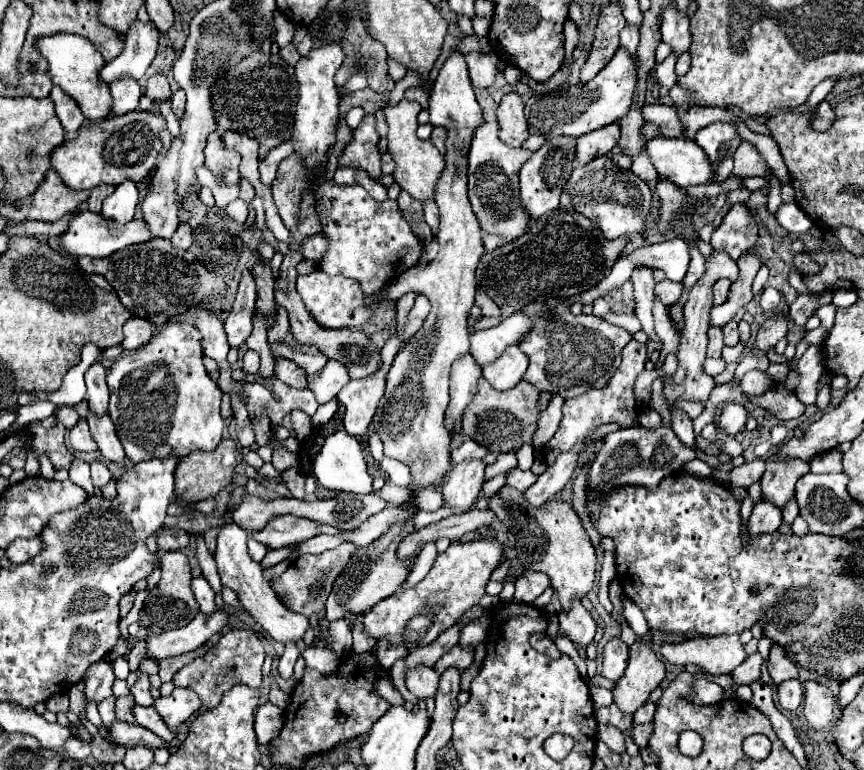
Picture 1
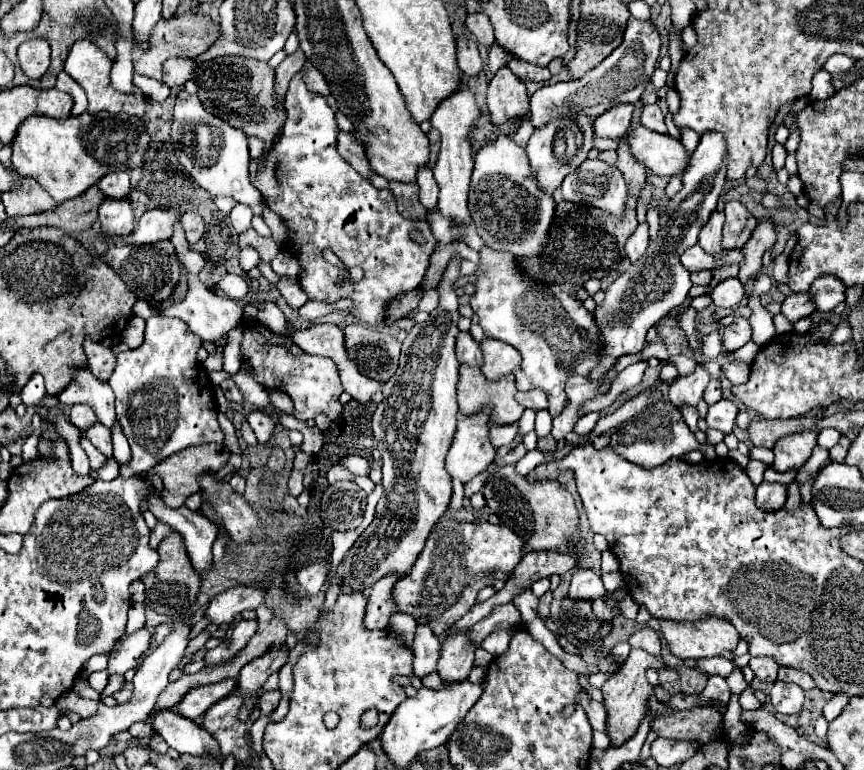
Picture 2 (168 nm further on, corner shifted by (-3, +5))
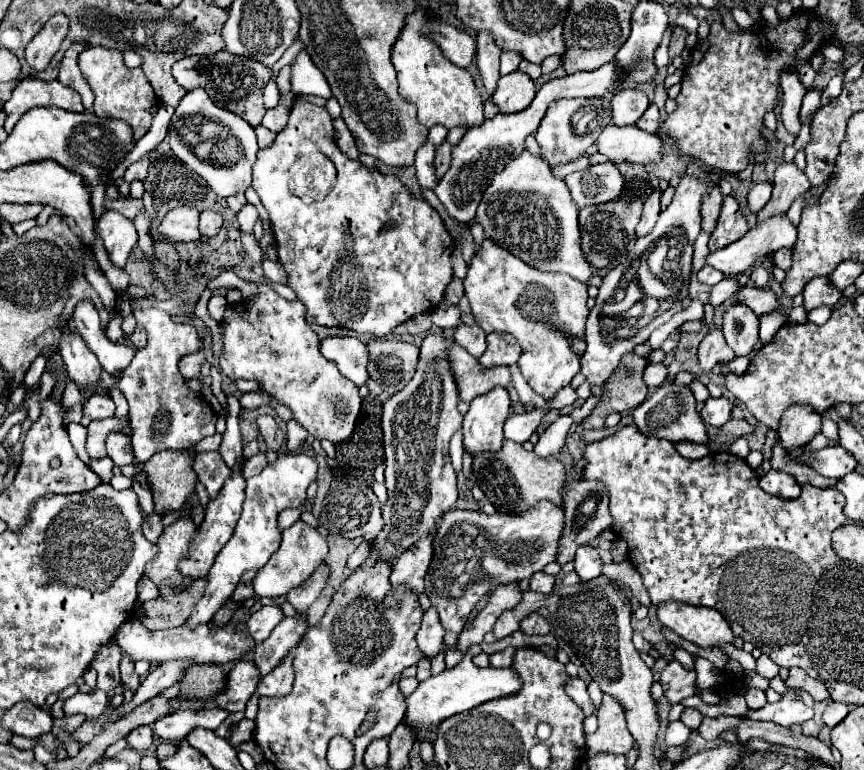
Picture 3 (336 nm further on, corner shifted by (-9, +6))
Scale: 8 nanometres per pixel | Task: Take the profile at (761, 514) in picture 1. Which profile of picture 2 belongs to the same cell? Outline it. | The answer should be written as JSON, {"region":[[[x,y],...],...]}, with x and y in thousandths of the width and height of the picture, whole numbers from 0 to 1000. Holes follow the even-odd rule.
{"region":[[[878,629],[876,631],[876,657],[885,665],[904,662],[911,649],[911,631],[906,629]]]}

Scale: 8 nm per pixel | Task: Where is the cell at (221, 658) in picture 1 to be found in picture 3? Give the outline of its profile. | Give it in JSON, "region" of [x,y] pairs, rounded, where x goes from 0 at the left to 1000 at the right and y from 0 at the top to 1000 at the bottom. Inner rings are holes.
{"region":[[[311,786],[295,794],[286,806],[284,817],[291,822],[295,832],[307,832],[323,809],[325,809],[325,791],[318,786]]]}

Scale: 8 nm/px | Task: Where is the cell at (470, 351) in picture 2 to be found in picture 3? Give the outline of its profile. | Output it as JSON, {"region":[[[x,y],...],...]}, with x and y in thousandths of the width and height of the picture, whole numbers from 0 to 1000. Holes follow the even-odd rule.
{"region":[[[550,419],[547,422],[531,422],[529,427],[527,427],[527,443],[536,451],[536,453],[541,453],[547,464],[557,464],[559,458],[561,458],[561,451],[564,451],[564,445],[561,445],[561,430],[557,427],[557,425],[552,425]]]}

